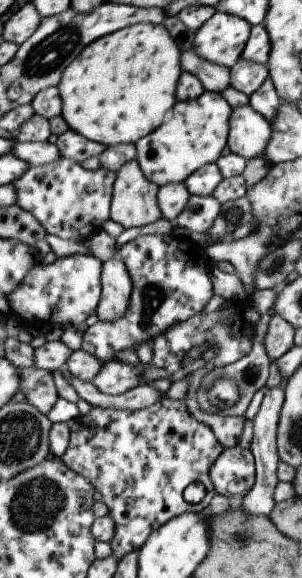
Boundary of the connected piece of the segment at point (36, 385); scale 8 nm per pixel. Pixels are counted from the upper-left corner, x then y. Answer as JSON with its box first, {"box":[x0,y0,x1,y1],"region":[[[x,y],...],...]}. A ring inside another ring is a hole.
{"box":[17,364,59,415],"region":[[[30,364],[17,366],[20,391],[25,401],[41,414],[46,415],[59,396],[56,392],[51,372],[35,369]]]}

